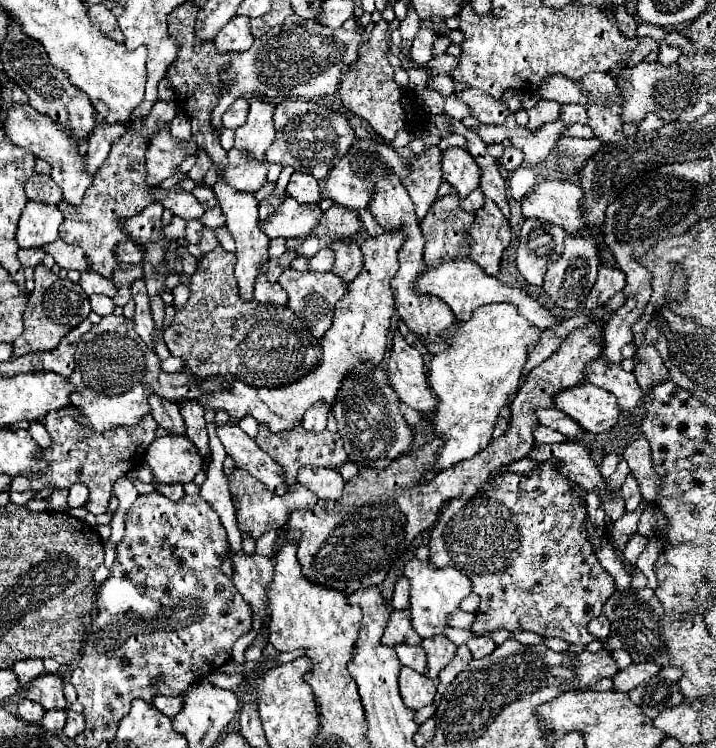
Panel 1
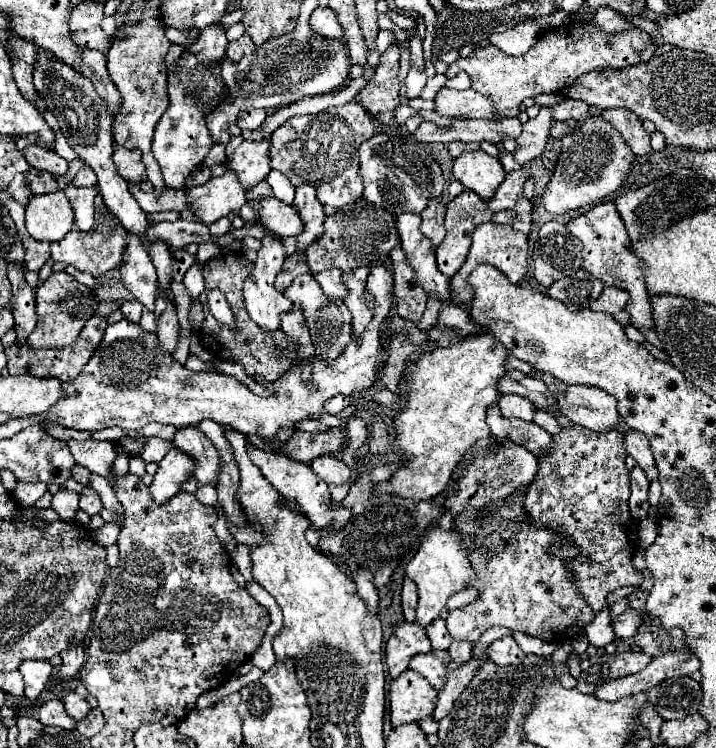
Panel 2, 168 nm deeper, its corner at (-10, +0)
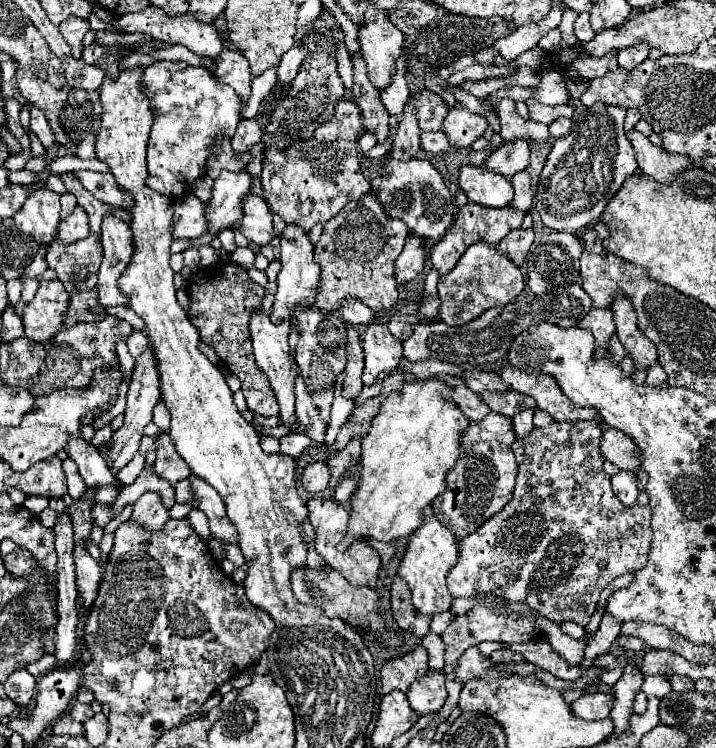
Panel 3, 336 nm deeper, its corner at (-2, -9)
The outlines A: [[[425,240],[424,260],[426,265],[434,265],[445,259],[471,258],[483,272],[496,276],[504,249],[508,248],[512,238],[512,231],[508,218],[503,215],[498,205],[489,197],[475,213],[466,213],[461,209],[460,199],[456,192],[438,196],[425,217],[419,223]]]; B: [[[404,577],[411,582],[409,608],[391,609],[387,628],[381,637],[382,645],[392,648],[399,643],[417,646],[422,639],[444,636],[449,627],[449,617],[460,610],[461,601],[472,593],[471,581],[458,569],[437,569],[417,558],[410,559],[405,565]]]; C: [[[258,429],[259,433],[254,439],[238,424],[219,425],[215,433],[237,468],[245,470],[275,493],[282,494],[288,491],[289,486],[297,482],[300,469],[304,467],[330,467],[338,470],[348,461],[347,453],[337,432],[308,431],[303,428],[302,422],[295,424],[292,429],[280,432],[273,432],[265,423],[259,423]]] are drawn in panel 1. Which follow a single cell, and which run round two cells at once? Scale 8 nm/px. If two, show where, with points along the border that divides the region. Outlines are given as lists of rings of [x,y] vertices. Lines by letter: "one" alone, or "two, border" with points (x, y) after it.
A: two, border (474, 213), (474, 221), (469, 230), (470, 257)
B: two, border (409, 608), (411, 626), (422, 638)
C: two, border (254, 439), (254, 442), (280, 467), (283, 481), (288, 486)

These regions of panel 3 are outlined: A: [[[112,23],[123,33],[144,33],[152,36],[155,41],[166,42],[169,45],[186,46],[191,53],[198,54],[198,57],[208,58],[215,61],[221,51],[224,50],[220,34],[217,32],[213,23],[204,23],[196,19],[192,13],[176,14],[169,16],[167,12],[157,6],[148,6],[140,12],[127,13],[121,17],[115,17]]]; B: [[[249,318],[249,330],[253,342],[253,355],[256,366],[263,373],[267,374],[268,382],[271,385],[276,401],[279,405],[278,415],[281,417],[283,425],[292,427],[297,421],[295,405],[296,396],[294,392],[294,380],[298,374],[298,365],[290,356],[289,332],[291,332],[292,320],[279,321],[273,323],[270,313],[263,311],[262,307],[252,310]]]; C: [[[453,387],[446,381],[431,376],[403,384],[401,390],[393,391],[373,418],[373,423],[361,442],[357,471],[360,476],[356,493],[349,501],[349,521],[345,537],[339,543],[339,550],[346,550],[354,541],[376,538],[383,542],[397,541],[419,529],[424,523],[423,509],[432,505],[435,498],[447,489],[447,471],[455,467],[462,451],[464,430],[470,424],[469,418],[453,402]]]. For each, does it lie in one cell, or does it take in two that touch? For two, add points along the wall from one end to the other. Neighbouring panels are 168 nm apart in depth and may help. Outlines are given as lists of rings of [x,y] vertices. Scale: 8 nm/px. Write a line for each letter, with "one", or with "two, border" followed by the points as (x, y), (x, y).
A: one
B: one
C: one

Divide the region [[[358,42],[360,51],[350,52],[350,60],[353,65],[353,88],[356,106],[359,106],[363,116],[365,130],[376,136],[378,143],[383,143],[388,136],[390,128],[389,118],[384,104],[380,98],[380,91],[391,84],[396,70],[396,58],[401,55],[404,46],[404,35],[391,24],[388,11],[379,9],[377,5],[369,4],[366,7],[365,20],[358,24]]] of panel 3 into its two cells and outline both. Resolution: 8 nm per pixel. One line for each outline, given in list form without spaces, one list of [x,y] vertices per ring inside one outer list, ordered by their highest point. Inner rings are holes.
[[[374,4],[366,7],[365,20],[357,27],[368,78],[382,91],[392,82],[396,58],[404,46],[404,35],[391,24],[388,11]]]
[[[350,52],[350,56],[355,79],[353,88],[350,88],[354,96],[353,101],[360,108],[365,130],[375,135],[378,143],[383,143],[388,136],[390,115],[382,104],[380,90],[368,78],[361,52]]]

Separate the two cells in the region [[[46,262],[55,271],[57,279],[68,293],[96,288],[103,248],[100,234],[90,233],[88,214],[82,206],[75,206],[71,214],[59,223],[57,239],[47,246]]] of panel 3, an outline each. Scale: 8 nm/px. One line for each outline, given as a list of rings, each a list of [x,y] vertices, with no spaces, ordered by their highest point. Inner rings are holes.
[[[78,205],[71,214],[60,221],[57,239],[64,245],[70,245],[70,243],[87,238],[89,233],[88,214],[82,206]]]
[[[89,233],[87,238],[64,245],[58,239],[47,246],[46,262],[55,271],[57,279],[68,293],[83,292],[96,288],[98,271],[102,261],[103,248],[100,234]]]

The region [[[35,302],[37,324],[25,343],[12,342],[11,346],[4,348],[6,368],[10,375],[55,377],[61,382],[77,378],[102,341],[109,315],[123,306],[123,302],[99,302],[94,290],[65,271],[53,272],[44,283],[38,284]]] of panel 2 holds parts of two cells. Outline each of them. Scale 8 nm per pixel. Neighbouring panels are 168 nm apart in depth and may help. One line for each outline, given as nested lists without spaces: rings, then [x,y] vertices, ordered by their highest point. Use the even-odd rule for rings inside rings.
[[[65,271],[53,272],[44,283],[38,284],[35,302],[38,320],[26,341],[35,349],[68,347],[74,343],[100,303],[94,290],[82,285]]]
[[[100,302],[95,313],[85,322],[79,337],[74,343],[68,347],[60,348],[46,348],[35,349],[29,346],[27,342],[19,343],[12,342],[11,346],[4,348],[7,363],[6,368],[10,375],[33,375],[34,377],[55,377],[61,382],[71,382],[77,378],[83,366],[89,362],[89,359],[95,354],[98,344],[102,341],[106,326],[108,326],[107,319],[113,311],[117,311],[123,306],[123,302]]]

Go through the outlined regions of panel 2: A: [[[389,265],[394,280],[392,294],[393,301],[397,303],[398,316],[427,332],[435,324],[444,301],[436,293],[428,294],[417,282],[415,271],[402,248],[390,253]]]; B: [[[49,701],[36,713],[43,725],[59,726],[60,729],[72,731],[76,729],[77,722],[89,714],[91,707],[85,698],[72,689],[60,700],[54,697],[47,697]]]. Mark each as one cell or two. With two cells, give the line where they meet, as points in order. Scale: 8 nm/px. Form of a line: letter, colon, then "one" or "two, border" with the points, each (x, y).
A: two, border (428, 294), (429, 297), (418, 320), (418, 324)
B: two, border (62, 699), (66, 712), (77, 721)

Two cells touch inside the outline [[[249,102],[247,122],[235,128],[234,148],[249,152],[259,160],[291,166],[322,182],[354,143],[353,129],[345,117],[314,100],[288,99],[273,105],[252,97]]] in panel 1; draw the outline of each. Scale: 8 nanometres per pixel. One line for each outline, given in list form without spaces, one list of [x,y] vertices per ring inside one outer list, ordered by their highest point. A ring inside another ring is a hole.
[[[252,97],[247,122],[235,128],[235,149],[249,152],[251,156],[266,160],[265,152],[269,150],[275,138],[273,112],[276,105]]]
[[[314,100],[282,101],[275,107],[273,121],[276,134],[273,144],[265,152],[266,161],[291,166],[295,171],[307,172],[317,182],[322,182],[337,166],[355,140],[353,129],[345,117]]]

